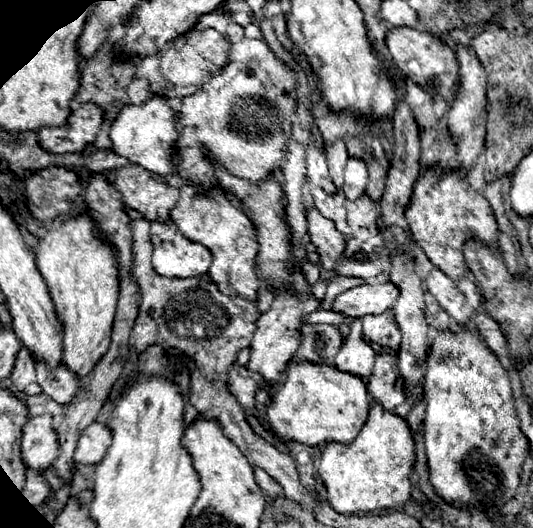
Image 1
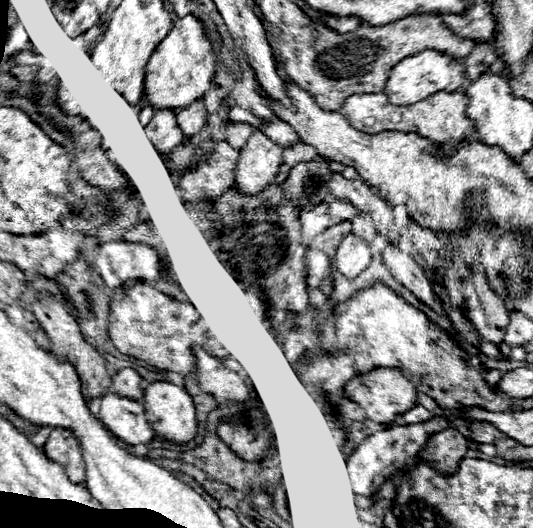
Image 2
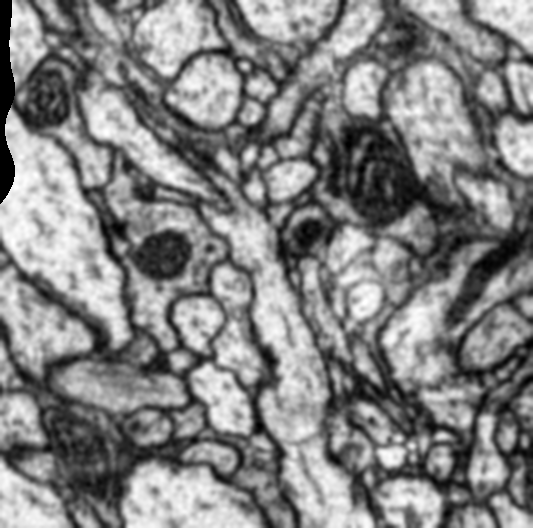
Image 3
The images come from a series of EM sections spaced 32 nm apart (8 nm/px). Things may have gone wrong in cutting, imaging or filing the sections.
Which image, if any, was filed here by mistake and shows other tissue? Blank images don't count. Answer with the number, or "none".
none

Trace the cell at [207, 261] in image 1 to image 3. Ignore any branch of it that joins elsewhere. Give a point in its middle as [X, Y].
[199, 320]

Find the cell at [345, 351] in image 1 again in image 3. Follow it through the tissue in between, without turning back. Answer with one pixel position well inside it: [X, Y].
[253, 112]

